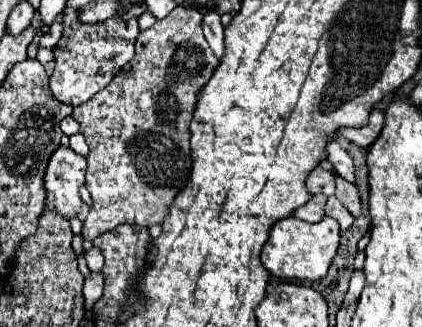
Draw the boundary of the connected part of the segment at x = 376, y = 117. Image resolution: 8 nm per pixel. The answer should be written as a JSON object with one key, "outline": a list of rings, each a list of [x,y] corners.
{"outline":[[[372,110],[370,122],[366,126],[362,126],[362,128],[342,128],[338,132],[338,136],[346,138],[346,140],[350,140],[350,142],[354,142],[362,148],[370,148],[376,142],[376,138],[380,136],[382,126],[384,126],[384,114],[380,110]]]}

